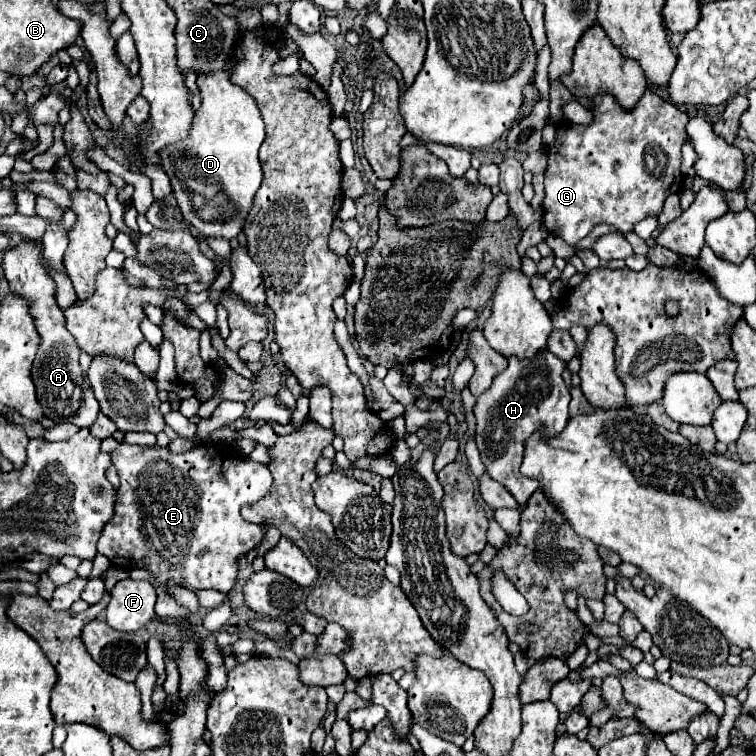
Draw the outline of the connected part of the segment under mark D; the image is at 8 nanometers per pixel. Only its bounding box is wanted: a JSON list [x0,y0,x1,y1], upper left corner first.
[162,62,264,240]

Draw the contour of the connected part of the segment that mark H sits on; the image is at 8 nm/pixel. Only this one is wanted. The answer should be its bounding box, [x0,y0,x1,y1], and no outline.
[474,350,570,508]

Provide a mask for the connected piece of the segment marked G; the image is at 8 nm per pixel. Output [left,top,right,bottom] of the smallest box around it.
[544,90,686,246]

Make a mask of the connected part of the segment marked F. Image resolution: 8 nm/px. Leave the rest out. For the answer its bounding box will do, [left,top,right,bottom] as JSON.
[106,578,156,632]

